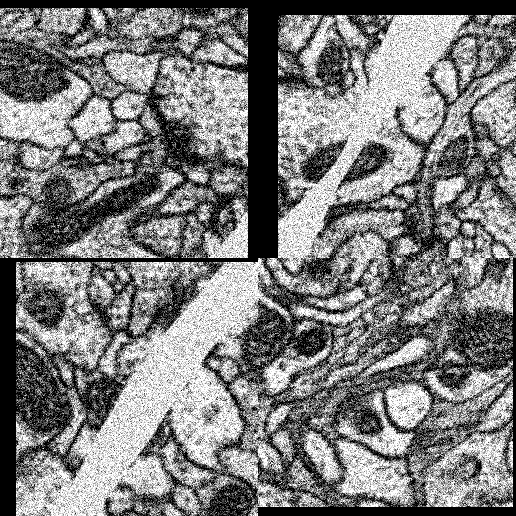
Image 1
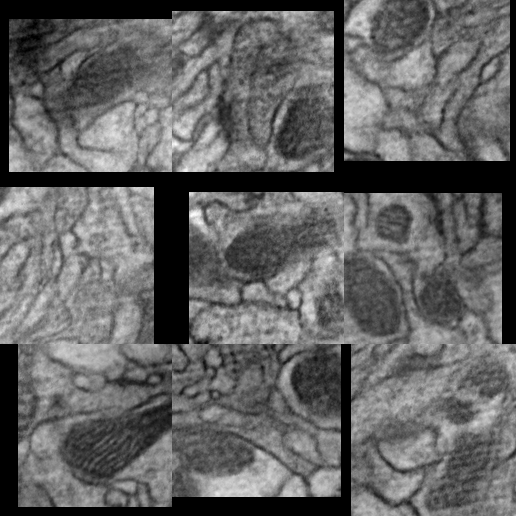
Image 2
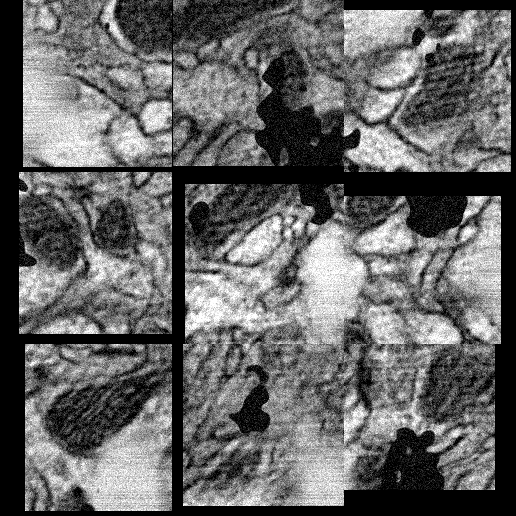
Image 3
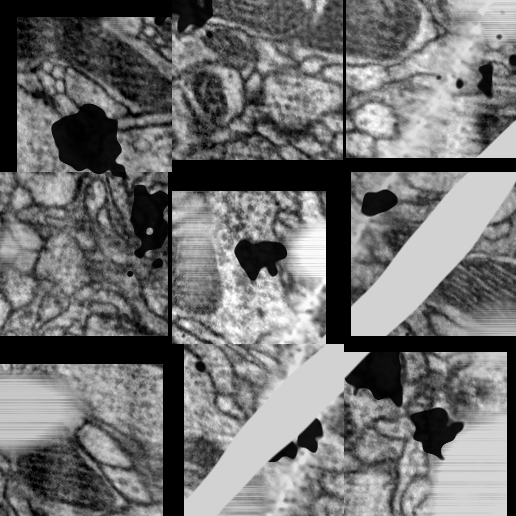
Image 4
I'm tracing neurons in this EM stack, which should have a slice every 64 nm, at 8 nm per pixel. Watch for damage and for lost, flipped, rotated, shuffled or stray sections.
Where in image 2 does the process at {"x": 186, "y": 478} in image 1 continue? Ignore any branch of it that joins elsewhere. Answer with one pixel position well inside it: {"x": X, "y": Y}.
{"x": 477, "y": 332}

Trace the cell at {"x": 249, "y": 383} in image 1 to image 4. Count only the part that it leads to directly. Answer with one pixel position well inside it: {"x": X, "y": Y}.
{"x": 371, "y": 447}

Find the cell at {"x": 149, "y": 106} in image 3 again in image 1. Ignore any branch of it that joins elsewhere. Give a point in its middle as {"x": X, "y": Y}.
{"x": 127, "y": 105}

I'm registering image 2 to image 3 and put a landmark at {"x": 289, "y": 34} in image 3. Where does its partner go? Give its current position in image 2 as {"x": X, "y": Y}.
{"x": 334, "y": 277}

